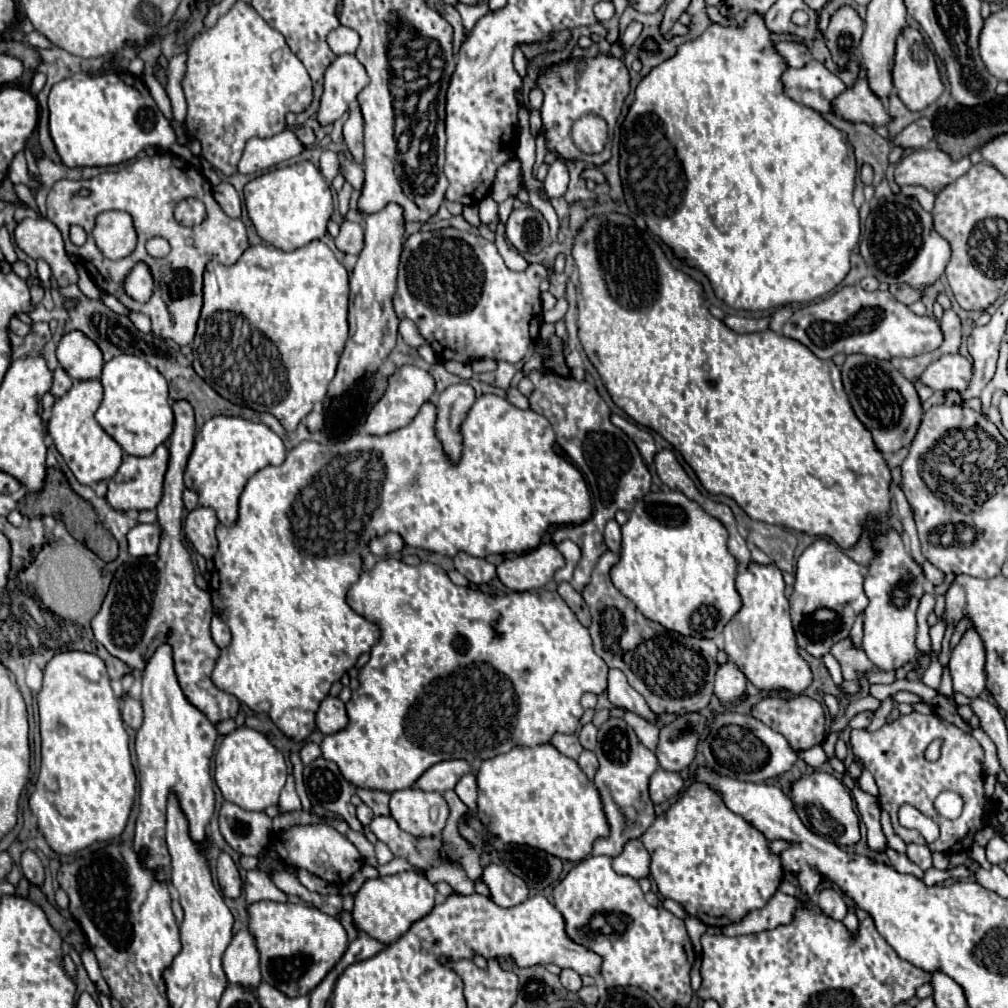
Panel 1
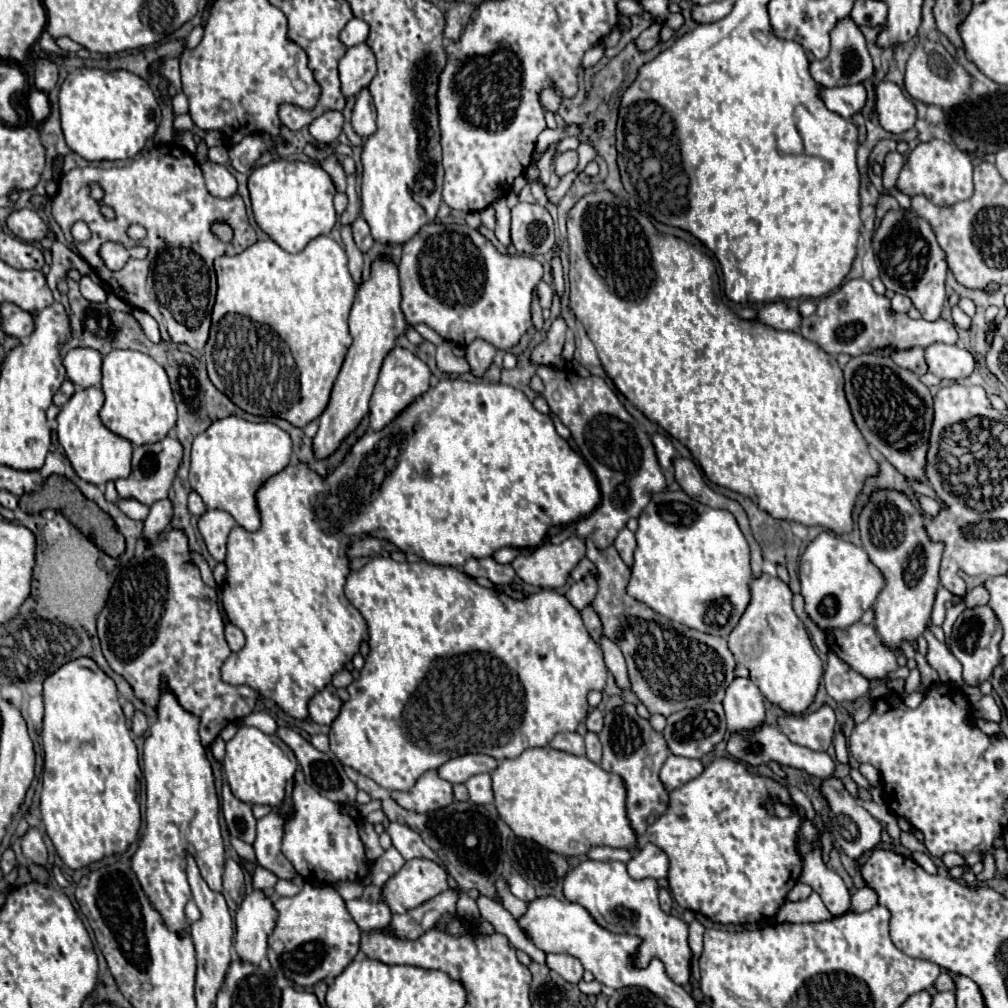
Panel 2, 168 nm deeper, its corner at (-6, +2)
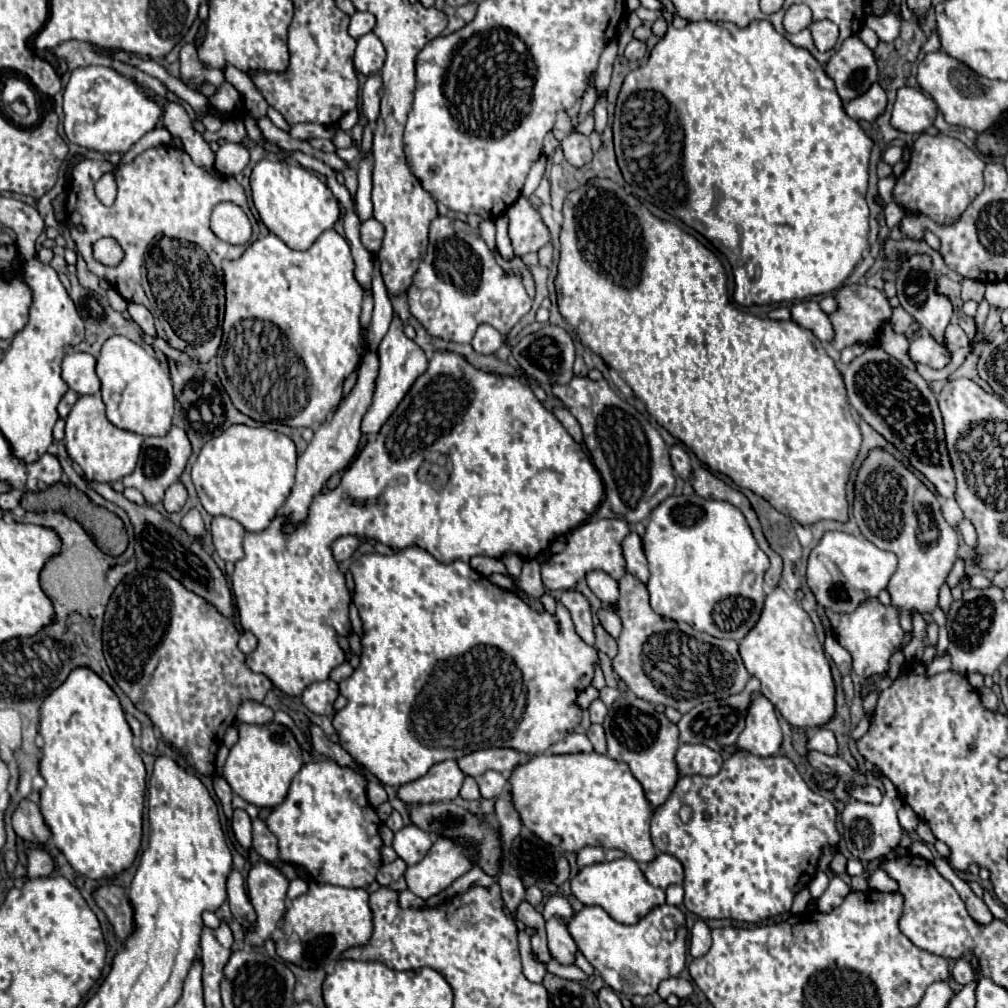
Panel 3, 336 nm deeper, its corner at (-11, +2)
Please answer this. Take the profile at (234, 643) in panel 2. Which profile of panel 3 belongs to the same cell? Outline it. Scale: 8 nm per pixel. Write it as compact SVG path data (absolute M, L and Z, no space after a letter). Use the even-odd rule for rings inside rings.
M243 632L241 640L239 640L239 648L241 648L241 652L251 654L257 648L257 638L251 632Z

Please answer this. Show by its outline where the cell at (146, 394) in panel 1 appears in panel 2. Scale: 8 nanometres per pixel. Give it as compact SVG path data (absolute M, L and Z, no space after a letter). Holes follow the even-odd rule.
M112 350L102 362L102 390L106 402L100 420L114 434L130 440L134 446L154 444L168 436L176 426L176 402L168 384L168 376L156 360L136 350Z

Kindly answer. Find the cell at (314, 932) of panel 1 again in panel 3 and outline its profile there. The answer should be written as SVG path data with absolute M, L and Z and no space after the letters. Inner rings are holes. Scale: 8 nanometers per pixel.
M311 882L309 892L295 898L285 914L285 934L299 940L279 940L277 954L301 968L321 968L325 962L339 960L347 948L363 946L373 932L369 892L365 888L341 888L333 884Z

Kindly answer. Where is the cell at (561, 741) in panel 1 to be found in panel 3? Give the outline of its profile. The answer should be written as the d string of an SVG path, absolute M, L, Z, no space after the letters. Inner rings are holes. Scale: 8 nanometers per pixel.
M573 732L567 734L565 740L555 742L549 752L553 754L571 754L571 752L593 752L593 746L589 742L589 738L583 732Z

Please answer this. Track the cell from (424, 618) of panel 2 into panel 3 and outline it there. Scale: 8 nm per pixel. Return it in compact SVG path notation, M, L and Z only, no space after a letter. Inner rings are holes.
M409 546L397 550L389 556L383 554L363 554L359 560L351 564L351 574L355 580L355 606L359 610L359 618L363 622L363 636L361 636L361 662L353 674L339 682L339 694L347 698L347 706L333 716L333 726L339 734L339 744L343 750L351 754L355 762L365 766L371 774L375 774L383 784L389 786L403 786L413 782L439 762L445 760L459 760L469 752L483 750L483 748L515 748L521 754L543 754L551 744L563 740L569 732L573 732L581 722L581 708L575 706L575 698L583 692L591 680L597 666L597 650L587 646L575 632L573 620L569 610L563 604L557 604L557 614L551 616L549 612L535 612L529 608L517 594L503 590L489 582L485 576L475 572L467 562L455 560L451 564L443 564L435 560L429 552L423 552L419 546Z

